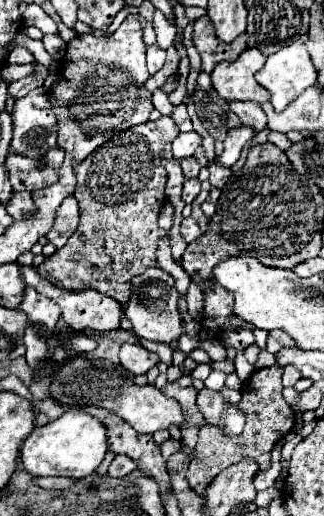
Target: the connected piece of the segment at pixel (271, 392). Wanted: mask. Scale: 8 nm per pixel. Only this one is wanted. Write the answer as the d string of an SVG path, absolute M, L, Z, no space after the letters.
M271 366L259 369L253 373L253 377L249 379L251 383L251 391L243 393L243 399L239 403L241 411L247 417L245 423L245 431L237 437L227 437L220 432L218 427L213 425L204 425L199 432L197 447L193 449L193 459L189 463L189 471L187 471L187 481L191 483L191 487L195 489L195 493L205 495L207 485L229 465L237 463L241 457L251 457L257 459L261 469L269 467L269 455L271 449L277 441L281 441L293 427L295 427L295 413L289 407L289 403L283 399L281 395L283 369L278 366Z

